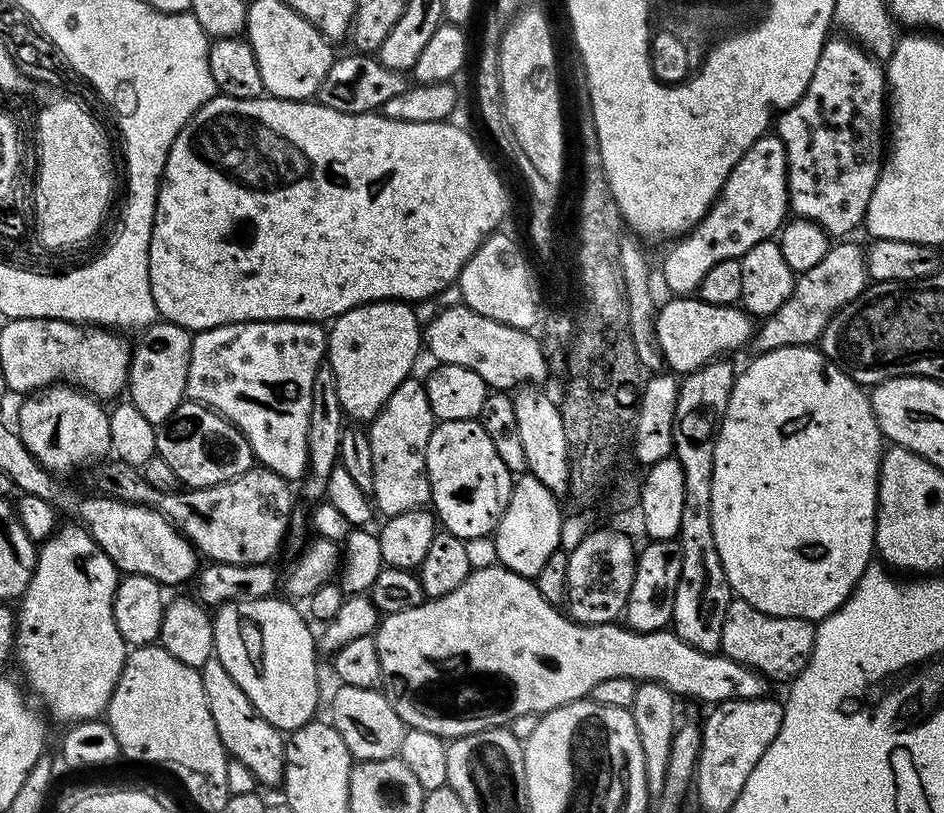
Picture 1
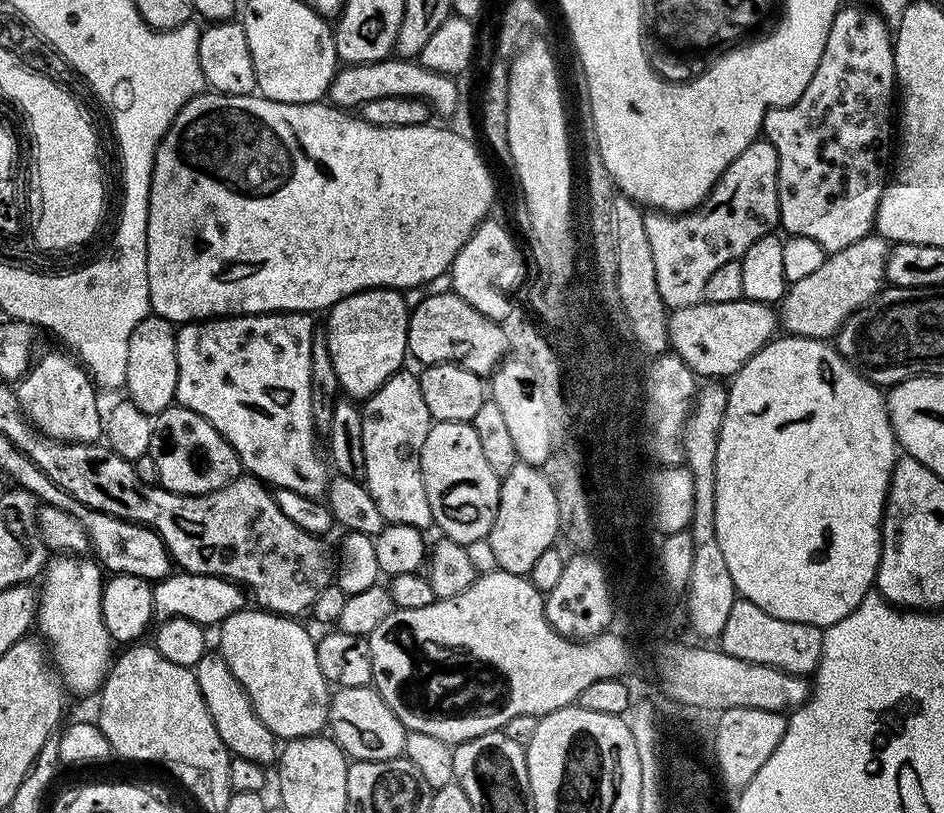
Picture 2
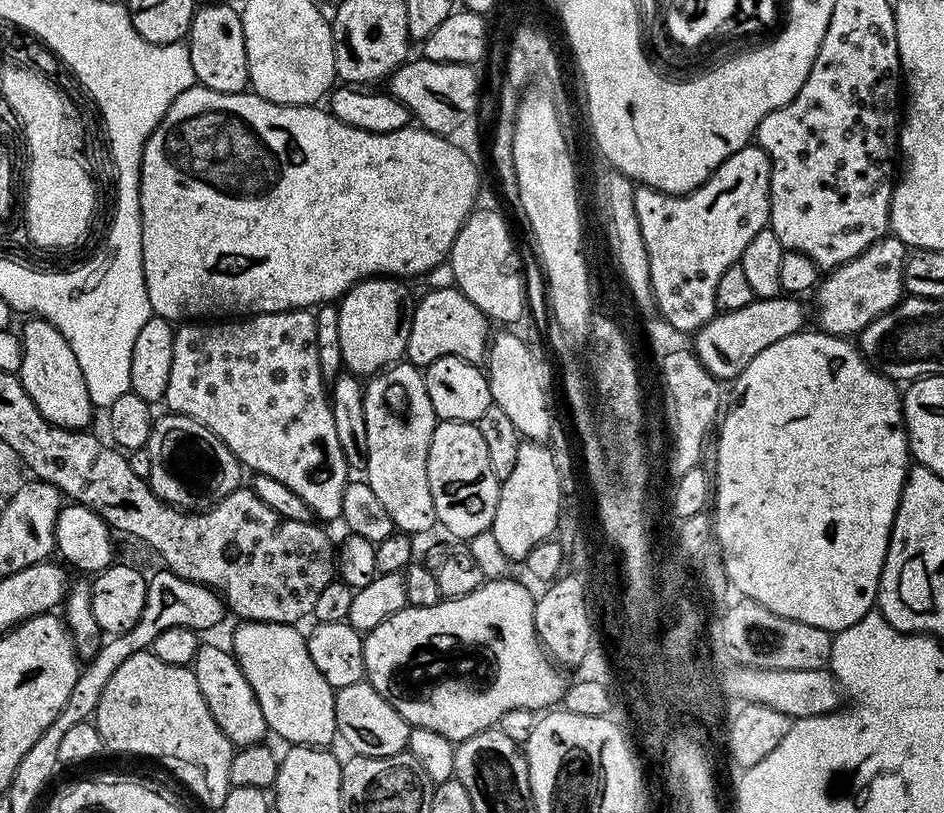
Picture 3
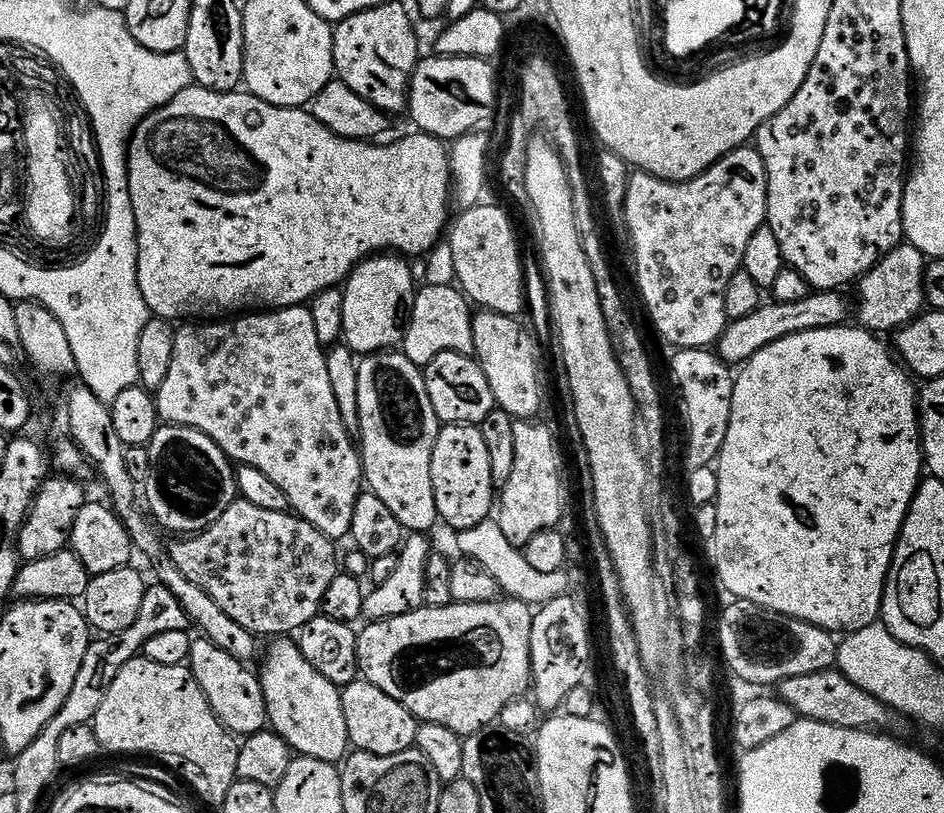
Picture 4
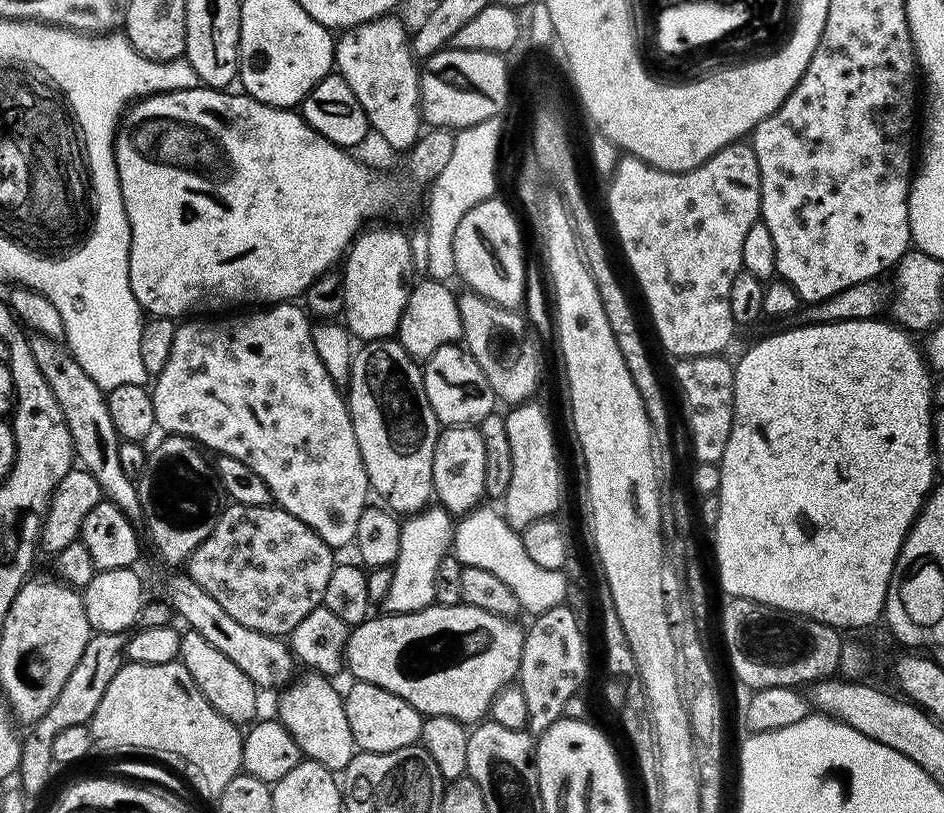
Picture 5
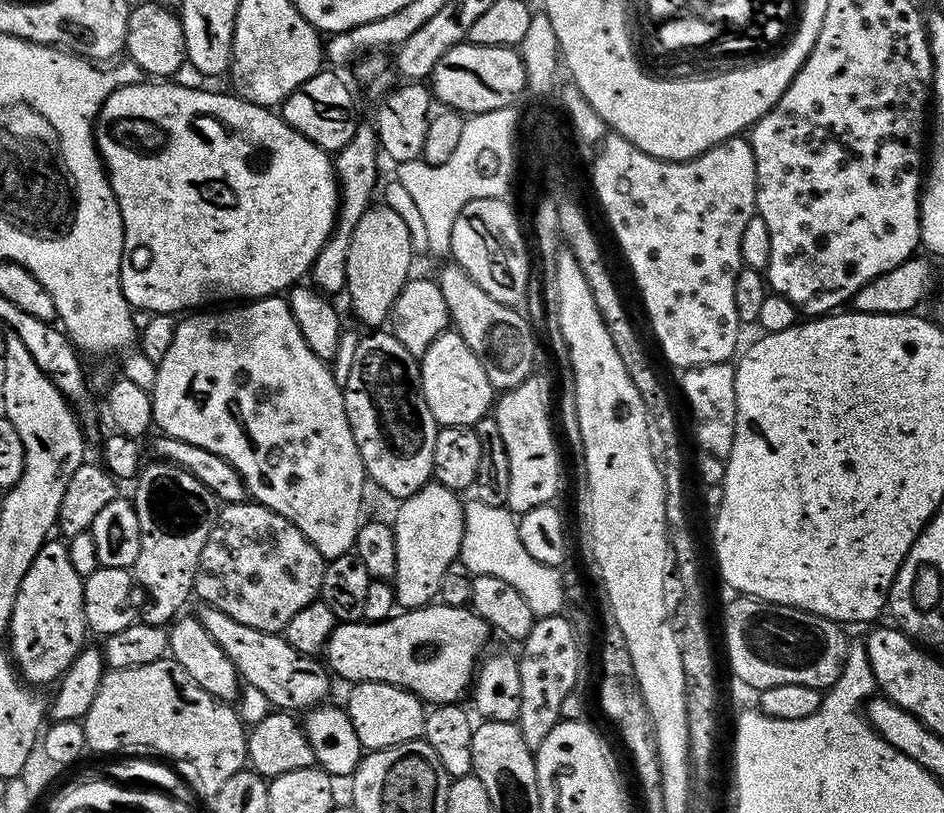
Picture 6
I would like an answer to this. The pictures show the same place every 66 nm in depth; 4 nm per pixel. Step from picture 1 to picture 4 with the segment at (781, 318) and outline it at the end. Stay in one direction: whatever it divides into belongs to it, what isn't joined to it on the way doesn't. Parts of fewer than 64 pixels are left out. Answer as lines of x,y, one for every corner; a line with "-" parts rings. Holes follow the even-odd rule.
907,242
895,244
881,256
869,272
860,277
854,296
854,320
859,327
869,330
897,329
919,316
925,307
924,270
926,257

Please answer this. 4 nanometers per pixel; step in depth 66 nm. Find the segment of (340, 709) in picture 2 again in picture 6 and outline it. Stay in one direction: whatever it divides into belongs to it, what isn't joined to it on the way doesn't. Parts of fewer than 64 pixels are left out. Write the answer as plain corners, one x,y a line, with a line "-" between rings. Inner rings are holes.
362,680
351,685
346,711
358,734
361,749
375,750
419,740
424,734
425,701
412,692
386,682

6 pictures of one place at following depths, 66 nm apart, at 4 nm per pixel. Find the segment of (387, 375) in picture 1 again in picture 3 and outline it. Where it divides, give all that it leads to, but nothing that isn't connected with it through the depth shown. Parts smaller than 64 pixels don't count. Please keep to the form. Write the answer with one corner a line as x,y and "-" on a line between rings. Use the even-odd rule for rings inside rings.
374,276
371,280
359,280
349,292
345,292
338,307
338,346
342,346
344,368
351,375
371,378
377,372
384,371
390,364
395,364
407,353
408,335
410,334
410,305
414,296
408,293
403,279
387,276

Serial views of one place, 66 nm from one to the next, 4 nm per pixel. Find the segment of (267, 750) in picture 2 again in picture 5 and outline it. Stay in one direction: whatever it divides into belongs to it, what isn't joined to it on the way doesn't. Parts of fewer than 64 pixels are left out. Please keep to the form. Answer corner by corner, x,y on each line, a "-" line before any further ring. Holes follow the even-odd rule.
188,630
181,635
179,663
190,670
190,678
194,678
198,690
202,690
206,702
210,702
210,706
214,706
222,718
237,726
251,725
257,719
256,707
260,704
261,695
257,685
245,671
226,658
217,647
210,646
200,634

